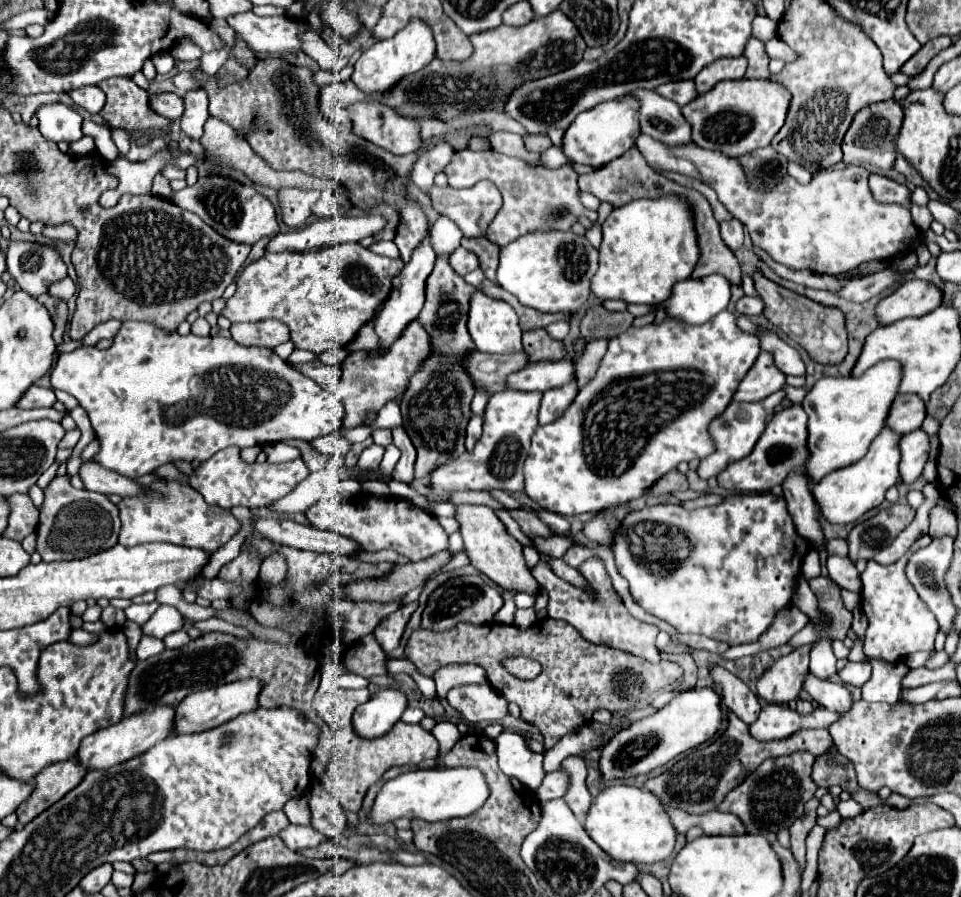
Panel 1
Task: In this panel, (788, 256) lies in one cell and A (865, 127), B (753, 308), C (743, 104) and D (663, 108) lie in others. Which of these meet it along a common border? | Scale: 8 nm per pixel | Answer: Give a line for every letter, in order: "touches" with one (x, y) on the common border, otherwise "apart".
A: touches (860, 164)
B: apart
C: touches (715, 150)
D: touches (663, 143)

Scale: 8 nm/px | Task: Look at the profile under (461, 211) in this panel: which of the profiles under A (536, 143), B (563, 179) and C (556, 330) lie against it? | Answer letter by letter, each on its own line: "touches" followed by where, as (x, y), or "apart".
A: apart
B: touches (474, 185)
C: apart

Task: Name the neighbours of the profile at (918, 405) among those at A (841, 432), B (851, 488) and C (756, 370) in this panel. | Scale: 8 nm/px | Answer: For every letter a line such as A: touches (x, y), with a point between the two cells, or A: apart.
A: touches (889, 409)
B: touches (894, 431)
C: apart

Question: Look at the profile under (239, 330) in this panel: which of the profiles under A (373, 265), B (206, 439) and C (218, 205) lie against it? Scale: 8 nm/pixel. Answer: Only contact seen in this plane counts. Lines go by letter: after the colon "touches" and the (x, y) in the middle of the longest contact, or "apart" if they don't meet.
A: touches (267, 319)
B: touches (250, 345)
C: apart

